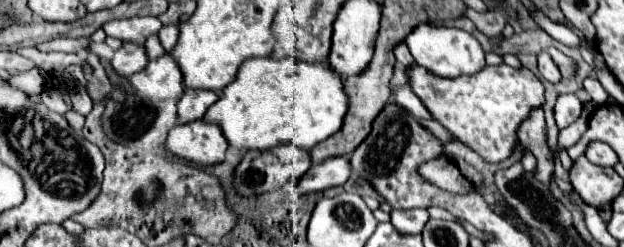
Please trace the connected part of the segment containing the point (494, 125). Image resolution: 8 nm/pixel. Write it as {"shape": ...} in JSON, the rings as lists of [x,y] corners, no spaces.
{"shape":[[[412,64],[406,70],[412,92],[432,112],[432,116],[452,132],[462,144],[476,150],[488,162],[500,162],[510,156],[516,142],[516,130],[530,110],[544,104],[544,86],[530,70],[514,70],[506,64],[484,66],[472,76],[442,78]]]}

